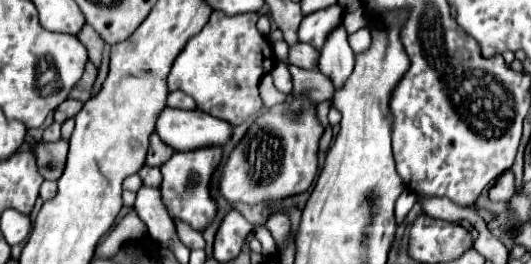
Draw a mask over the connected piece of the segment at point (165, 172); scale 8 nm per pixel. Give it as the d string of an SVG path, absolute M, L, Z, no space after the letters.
M204 147L186 153L174 153L172 159L160 167L162 171L160 193L172 219L184 221L196 231L204 231L208 225L212 225L218 213L218 203L210 195L210 181L220 161L222 161L222 147Z

